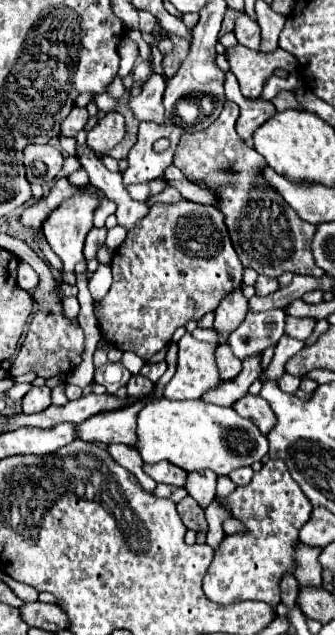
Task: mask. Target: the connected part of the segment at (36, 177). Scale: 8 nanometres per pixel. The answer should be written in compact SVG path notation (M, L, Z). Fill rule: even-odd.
M32 144L24 150L24 166L26 166L26 178L30 184L46 184L56 178L56 174L62 170L62 154L44 144Z

